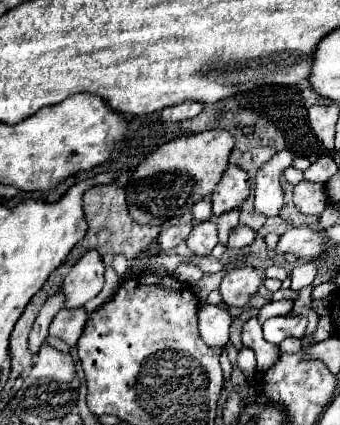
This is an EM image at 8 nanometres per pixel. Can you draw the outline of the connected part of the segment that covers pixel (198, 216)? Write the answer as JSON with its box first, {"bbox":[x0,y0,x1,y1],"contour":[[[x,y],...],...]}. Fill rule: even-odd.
{"bbox":[193,196,211,222],"contour":[[[205,196],[197,202],[197,206],[193,206],[193,220],[195,222],[203,222],[211,218],[211,198]]]}

